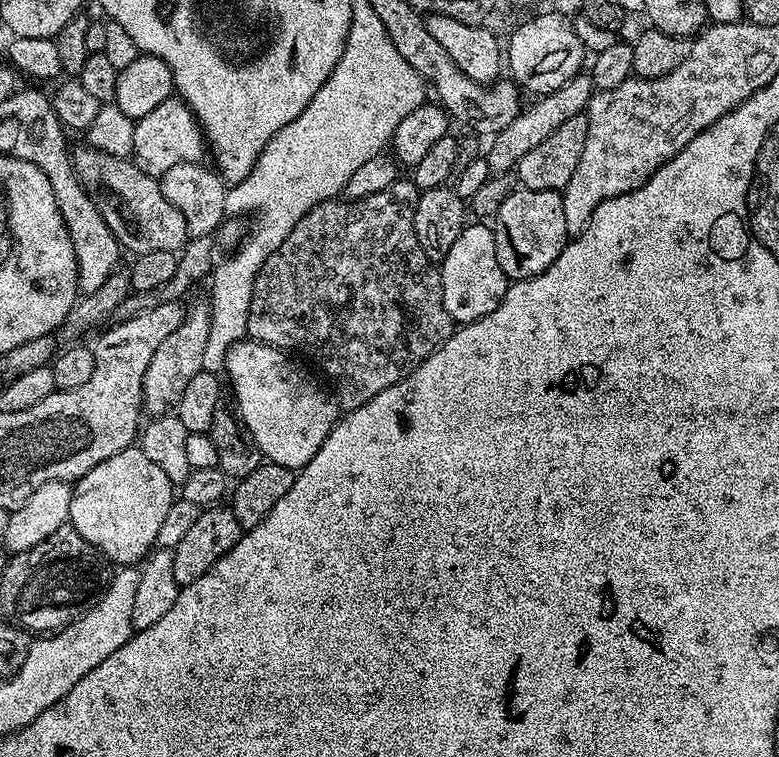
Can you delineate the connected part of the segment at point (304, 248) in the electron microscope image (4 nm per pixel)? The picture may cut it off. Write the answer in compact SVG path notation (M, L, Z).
M398 178L388 191L366 196L361 200L344 198L325 200L324 203L314 206L314 210L310 210L304 215L298 222L298 226L294 226L294 230L290 230L290 234L286 234L282 246L278 246L278 250L270 253L262 270L258 270L256 275L250 298L248 336L258 341L259 344L268 344L272 348L287 350L289 353L299 354L301 357L309 356L332 379L331 387L334 389L334 395L345 413L354 411L358 406L370 402L370 398L382 394L382 390L402 382L402 378L409 376L454 331L454 322L442 302L440 269L434 261L426 258L426 254L422 254L422 246L418 246L418 238L414 234L412 219L416 209L417 195L418 189L411 179Z

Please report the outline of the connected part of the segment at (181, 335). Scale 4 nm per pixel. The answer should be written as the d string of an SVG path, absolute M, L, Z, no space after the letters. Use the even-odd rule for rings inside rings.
M196 304L189 307L184 313L182 326L170 334L154 350L154 358L150 358L150 366L146 366L146 374L140 383L144 395L143 411L153 417L163 416L175 409L178 398L182 398L182 390L190 383L190 378L202 369L202 353L206 351L206 338L210 336L210 322L212 313L207 307Z

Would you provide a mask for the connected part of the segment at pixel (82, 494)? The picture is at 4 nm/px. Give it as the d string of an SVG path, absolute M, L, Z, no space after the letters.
M139 446L98 462L94 470L75 481L70 498L69 521L78 534L116 566L132 566L156 548L158 529L174 499L174 485L166 473Z

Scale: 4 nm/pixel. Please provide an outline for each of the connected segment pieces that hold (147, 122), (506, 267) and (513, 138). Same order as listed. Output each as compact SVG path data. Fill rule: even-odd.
M179 98L162 102L155 110L150 110L146 118L135 121L134 146L132 156L134 163L142 171L159 178L170 170L170 166L178 166L182 162L199 164L206 156L206 141L196 116L188 109L188 105Z
M523 186L502 202L494 217L498 266L509 281L525 280L542 274L558 258L570 239L566 230L566 210L562 210L562 195L554 190L530 190ZM496 223L496 224L495 224Z
M581 74L570 78L570 82L566 82L558 90L543 93L539 98L533 99L536 101L529 108L527 105L519 112L514 118L514 122L510 122L510 126L506 126L501 132L497 132L491 137L492 145L489 146L488 153L486 153L489 173L512 172L516 163L527 152L534 150L534 146L546 142L546 138L550 138L550 134L554 134L554 130L558 130L558 126L562 126L562 122L566 122L566 118L581 115L587 109L593 95L594 85L591 75Z

